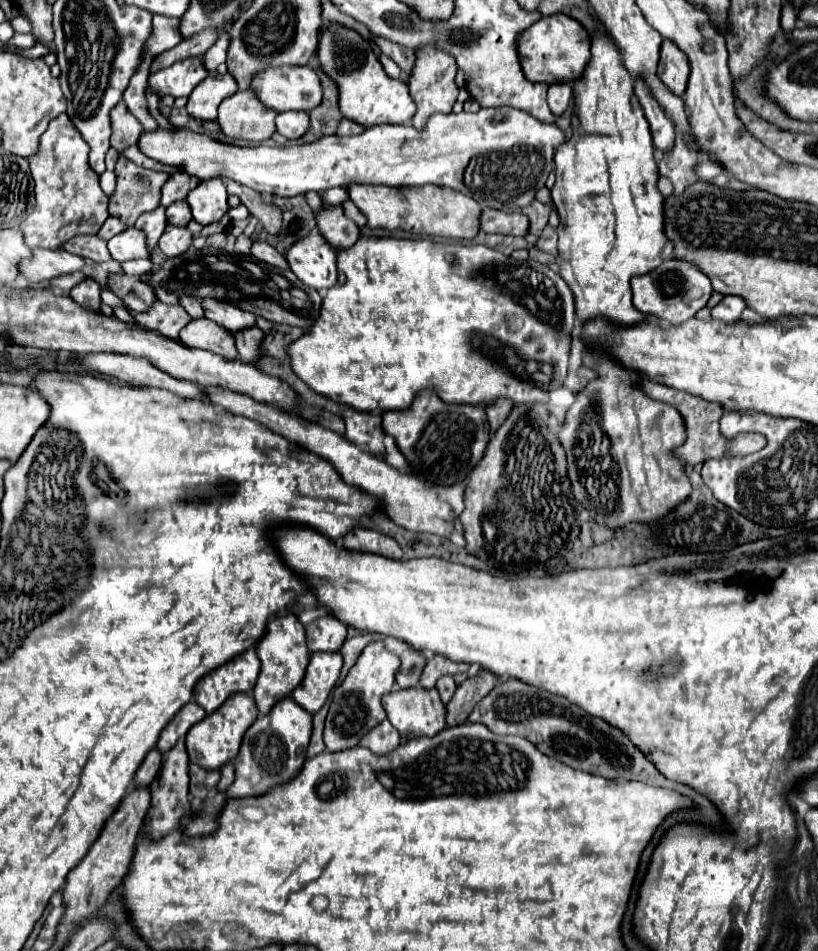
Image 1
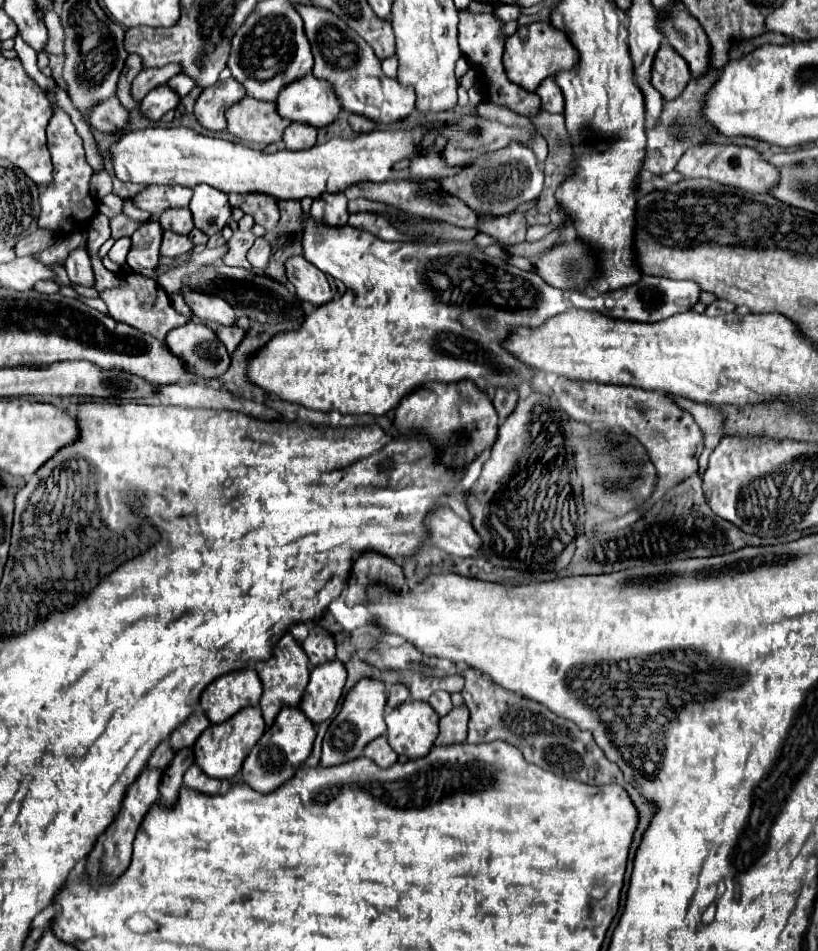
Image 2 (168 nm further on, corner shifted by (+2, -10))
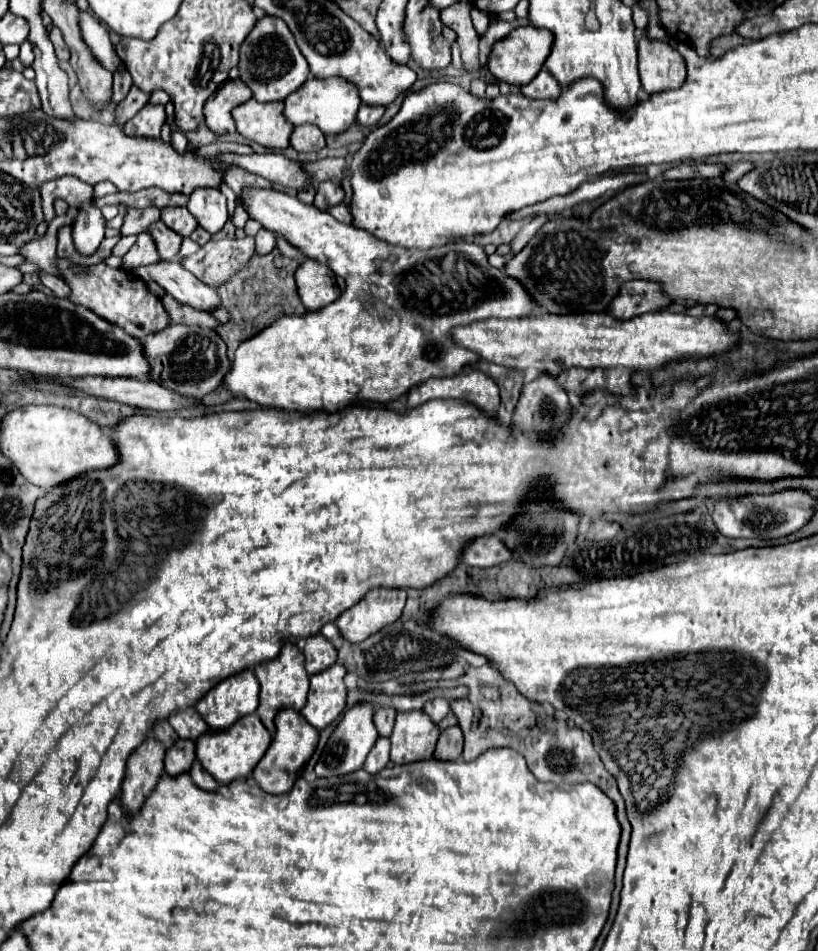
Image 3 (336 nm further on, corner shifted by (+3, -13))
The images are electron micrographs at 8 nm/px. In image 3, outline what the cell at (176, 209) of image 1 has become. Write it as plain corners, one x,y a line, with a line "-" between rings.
164,207
162,221
182,237
190,237
190,233
198,227
194,215
186,207

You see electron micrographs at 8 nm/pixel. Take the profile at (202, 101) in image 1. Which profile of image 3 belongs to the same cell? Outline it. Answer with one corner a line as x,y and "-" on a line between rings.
228,79
208,101
204,107
204,119
206,119
206,127
216,133
234,133
234,119
230,115
230,111
238,105
242,105
244,101
248,101
252,97
252,91
240,81
240,79

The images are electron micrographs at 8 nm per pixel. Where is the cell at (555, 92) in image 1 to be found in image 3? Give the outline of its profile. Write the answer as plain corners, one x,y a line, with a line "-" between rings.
542,69
536,79
532,79
528,85
520,87
522,89
522,95
530,97
530,99
558,99
562,87
556,83
556,79
546,71

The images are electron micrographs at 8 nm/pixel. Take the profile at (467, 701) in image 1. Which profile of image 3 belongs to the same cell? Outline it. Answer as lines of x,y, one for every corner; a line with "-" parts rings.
458,725
446,727
438,739
434,757
442,761
456,761
462,757
462,743
464,743
462,729

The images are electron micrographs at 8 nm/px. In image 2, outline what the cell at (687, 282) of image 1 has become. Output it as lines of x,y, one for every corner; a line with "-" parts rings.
643,276
637,284
631,284
627,288
611,290
607,294
601,294
595,298
595,310
611,316
611,318
623,318
623,320
635,320
635,322
659,322
669,316
675,316
679,312
687,312
693,308
693,304
699,302
699,286
695,282
687,280
671,280
671,278
655,278
655,276

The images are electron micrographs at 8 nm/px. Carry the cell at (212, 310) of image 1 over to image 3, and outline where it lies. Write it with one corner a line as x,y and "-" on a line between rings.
160,261
156,265
140,267
134,271
144,281
156,281
160,287
164,287
176,301
196,307
200,311
216,311
222,307
222,301
218,299
218,291
200,279
196,279
190,271
182,267
178,261

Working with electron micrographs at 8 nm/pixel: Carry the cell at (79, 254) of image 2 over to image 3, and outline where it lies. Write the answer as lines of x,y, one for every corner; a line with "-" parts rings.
88,201
82,205
80,215
72,225
72,239
80,255
88,257
96,253
100,241
104,239
104,217
100,209
94,207
94,203

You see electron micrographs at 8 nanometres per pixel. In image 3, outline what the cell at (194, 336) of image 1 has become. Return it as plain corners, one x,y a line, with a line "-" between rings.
168,325
166,329
142,339
142,345
152,367
152,381
178,391
180,395
202,399
204,395
212,393
230,371
226,343
212,329
196,325

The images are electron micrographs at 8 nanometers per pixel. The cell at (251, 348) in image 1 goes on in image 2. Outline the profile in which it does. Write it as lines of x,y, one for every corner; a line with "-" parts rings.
209,324
209,326
215,330
215,334
227,346
229,352
233,352
239,340
243,340
243,330
239,326
223,326
223,324

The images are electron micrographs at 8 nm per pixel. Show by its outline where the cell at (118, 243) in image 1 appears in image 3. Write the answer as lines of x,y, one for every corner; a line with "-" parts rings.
134,235
120,237
120,241
118,241
118,243
114,245
114,249
112,249
112,255
116,255
116,257
124,257
124,255
128,253
128,249
134,245
134,241
136,241

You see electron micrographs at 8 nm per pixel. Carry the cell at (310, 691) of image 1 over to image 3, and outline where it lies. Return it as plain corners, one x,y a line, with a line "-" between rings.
334,663
326,671
310,677
308,703
300,713
318,731
334,723
336,717
344,711
344,705
346,705
344,675
346,675
346,669

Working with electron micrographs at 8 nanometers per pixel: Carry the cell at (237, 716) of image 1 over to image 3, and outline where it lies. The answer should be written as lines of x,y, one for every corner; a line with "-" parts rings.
250,713
242,719
238,719
238,723
234,723
232,727
228,727
224,731
206,731
196,741
196,757
202,763
202,767
206,767
206,771
210,771
210,775
214,775
214,779
218,783
232,783
234,779
248,777
252,773
254,765
262,759
264,751
268,749
270,739
272,739
272,735
262,725
258,715

